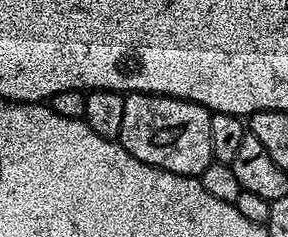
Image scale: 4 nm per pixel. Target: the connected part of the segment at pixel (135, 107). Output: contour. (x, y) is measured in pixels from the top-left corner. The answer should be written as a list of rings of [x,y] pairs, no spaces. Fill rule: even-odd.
[[[131,92],[123,102],[124,116],[117,139],[124,150],[140,162],[163,168],[172,174],[201,177],[214,160],[210,117],[204,106],[171,96],[149,96],[146,92]]]

